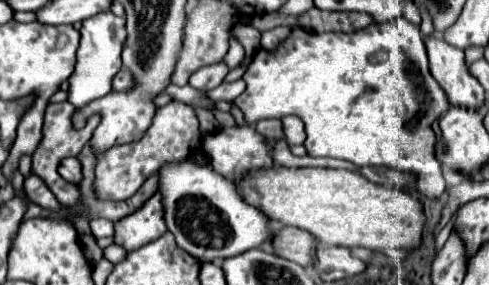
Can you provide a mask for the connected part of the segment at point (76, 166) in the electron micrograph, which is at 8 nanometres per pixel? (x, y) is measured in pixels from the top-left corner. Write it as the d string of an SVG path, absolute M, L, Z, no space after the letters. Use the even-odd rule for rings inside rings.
M66 158L66 160L62 160L62 164L60 164L60 168L58 168L58 172L62 174L62 178L64 180L68 180L68 182L82 182L82 164L80 164L80 160L78 158Z

